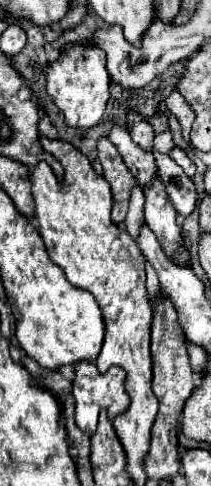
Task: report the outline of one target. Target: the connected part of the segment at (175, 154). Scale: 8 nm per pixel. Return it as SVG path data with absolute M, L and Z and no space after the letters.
M173 147L171 151L169 151L169 157L189 175L189 177L193 177L193 173L195 173L195 163L187 157L187 153L183 151L183 149L179 149L179 147Z

